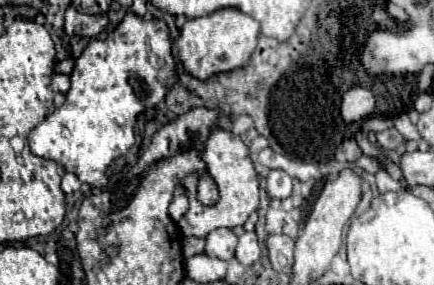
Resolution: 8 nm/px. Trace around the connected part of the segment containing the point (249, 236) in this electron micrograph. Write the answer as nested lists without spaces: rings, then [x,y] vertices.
[[[244,232],[238,238],[238,248],[236,248],[236,260],[242,266],[252,266],[260,258],[260,246],[256,232]]]

